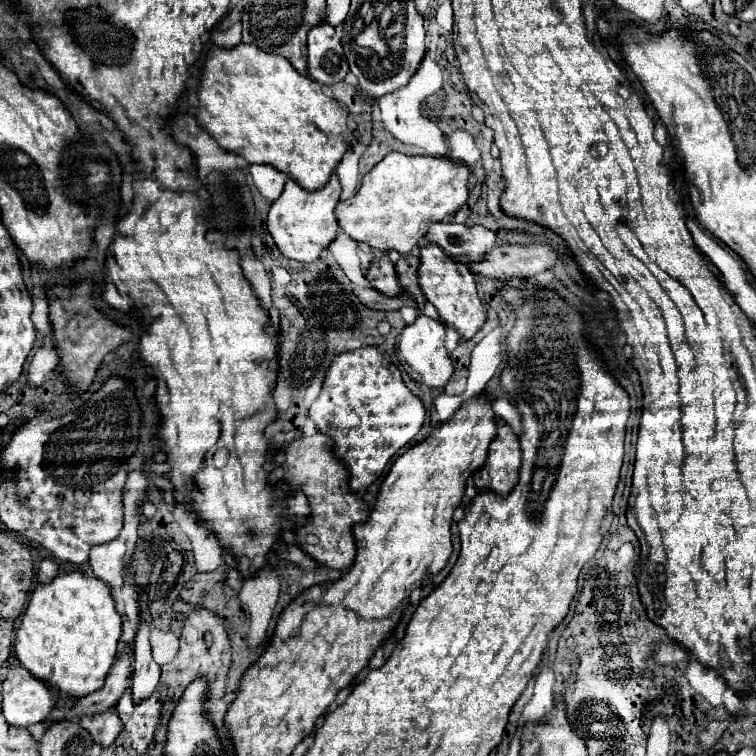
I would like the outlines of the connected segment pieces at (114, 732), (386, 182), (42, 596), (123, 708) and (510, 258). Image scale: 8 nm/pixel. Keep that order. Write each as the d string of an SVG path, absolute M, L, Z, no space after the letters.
M116 706L108 708L106 712L94 714L94 716L82 716L78 720L78 724L82 724L92 734L94 742L98 742L102 746L110 746L122 730L122 720L118 716Z
M390 152L362 178L362 184L352 198L338 202L336 218L350 238L368 244L370 248L378 248L382 252L398 250L400 254L410 254L416 246L422 244L430 224L444 222L446 216L458 212L466 204L468 196L470 196L470 168L466 164L438 156L406 156L400 152Z
M68 572L58 574L50 584L36 584L36 588L30 592L28 606L20 618L20 626L14 636L14 652L22 666L30 670L36 678L46 680L66 698L80 698L102 688L104 678L114 662L120 634L122 618L116 612L110 588L94 576L86 576L82 572Z
M128 686L126 688L126 692L122 694L122 700L118 702L118 710L120 710L120 714L130 714L132 710L134 710L134 700L132 700L132 688Z
M504 244L482 260L482 264L472 264L472 272L494 280L510 280L520 276L536 276L546 272L560 260L560 254L548 244Z

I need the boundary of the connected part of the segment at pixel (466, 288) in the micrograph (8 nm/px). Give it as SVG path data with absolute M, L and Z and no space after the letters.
M428 242L426 246L420 248L420 258L422 258L422 262L418 268L418 278L420 278L420 288L426 296L426 300L436 306L440 318L448 326L456 328L464 340L472 338L478 332L478 328L486 322L486 312L478 298L474 274L468 270L466 264L456 262L438 244L432 244L432 242Z

